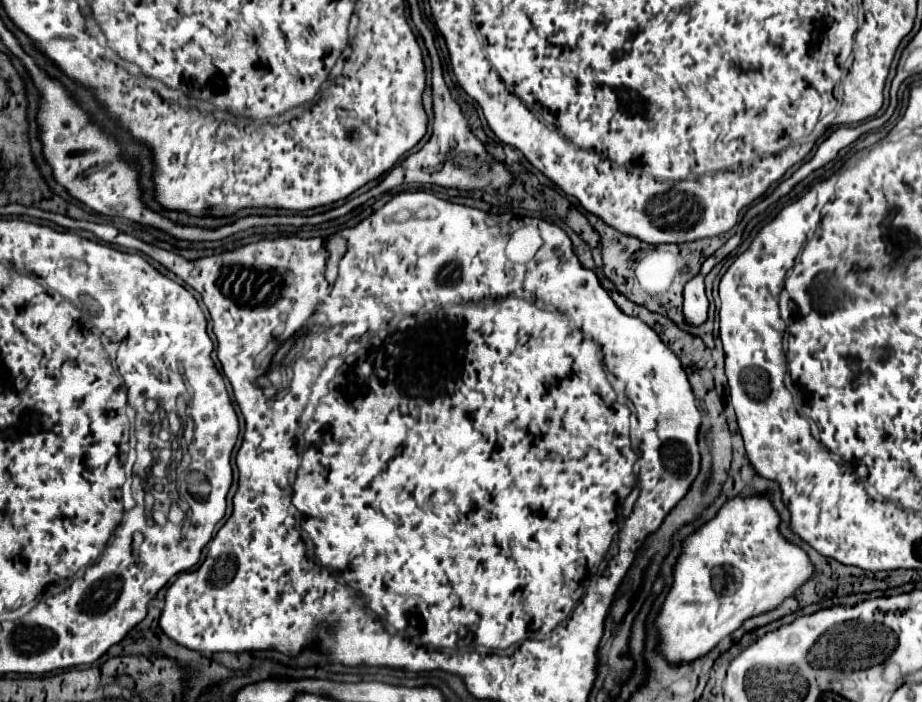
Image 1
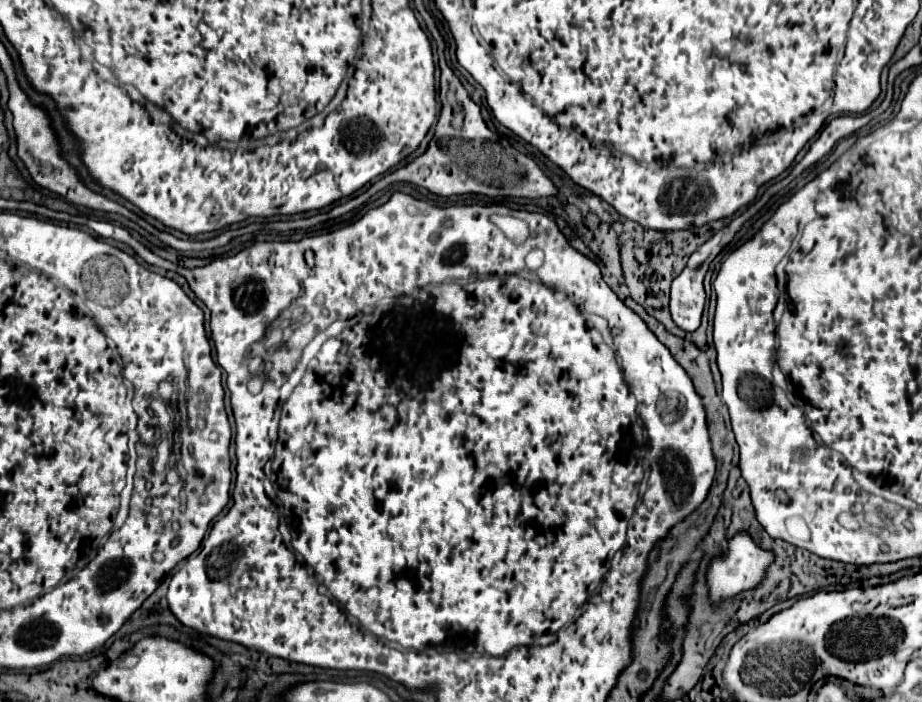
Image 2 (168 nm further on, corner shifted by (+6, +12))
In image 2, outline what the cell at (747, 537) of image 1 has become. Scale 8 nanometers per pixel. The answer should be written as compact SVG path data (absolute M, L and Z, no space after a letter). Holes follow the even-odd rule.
M747 531L735 533L731 539L727 539L727 549L723 549L719 555L715 555L707 569L707 589L709 589L709 601L719 603L733 599L735 595L755 589L763 583L767 569L773 565L775 553L769 549L759 547L753 537Z

